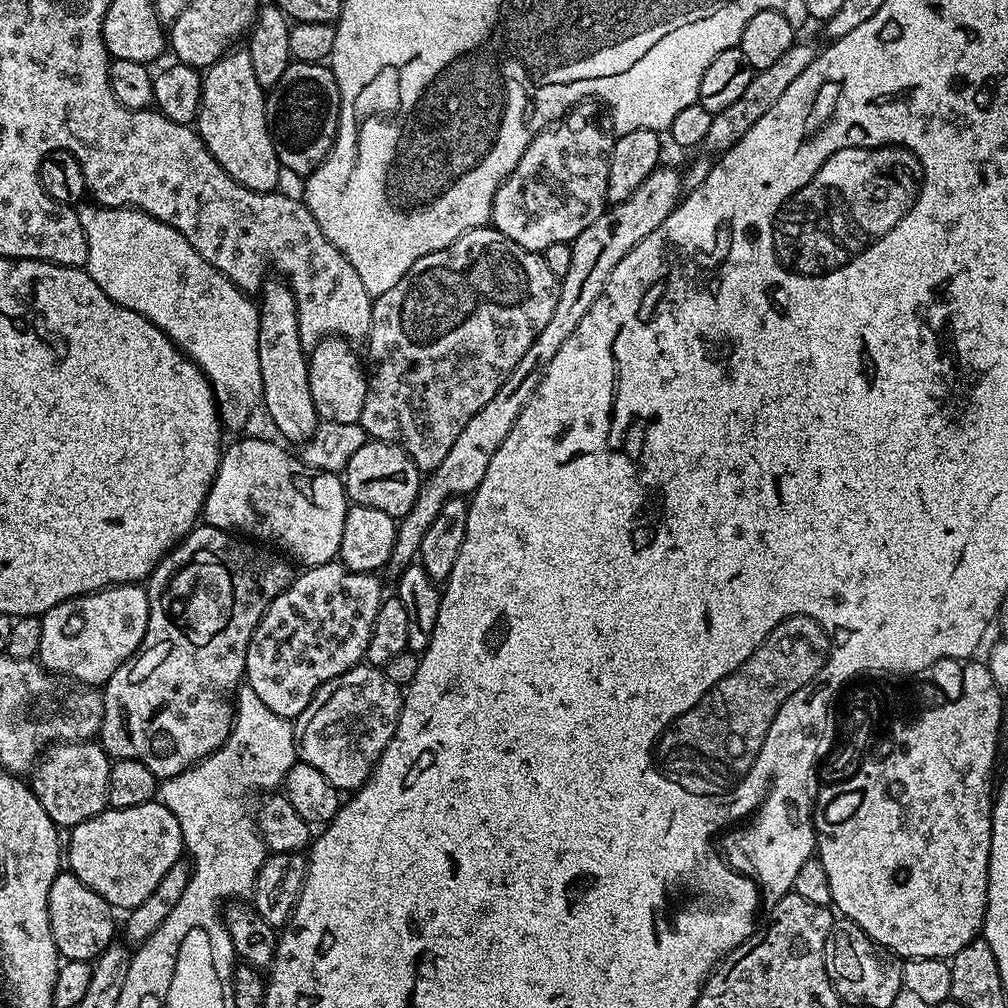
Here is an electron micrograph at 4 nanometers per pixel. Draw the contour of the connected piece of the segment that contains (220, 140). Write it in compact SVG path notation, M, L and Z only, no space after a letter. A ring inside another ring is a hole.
M247 50L229 51L218 62L214 62L206 69L200 85L200 109L196 112L194 127L206 150L222 166L230 178L234 178L242 186L255 192L275 192L281 187L280 159L274 150L274 142L270 138L270 130L266 122L266 89L258 86L258 78L254 78L254 70L250 67L250 54Z

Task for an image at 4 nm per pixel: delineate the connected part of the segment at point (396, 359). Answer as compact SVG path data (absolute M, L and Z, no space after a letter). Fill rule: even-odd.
M485 226L483 228L471 228L470 231L464 232L453 244L438 250L434 254L426 254L406 270L402 282L390 286L386 294L375 297L372 301L372 325L366 337L368 344L368 360L366 356L366 375L368 378L368 393L366 394L366 406L362 406L362 414L358 423L364 427L364 431L374 440L385 440L391 444L396 444L416 463L421 473L427 474L433 472L450 454L450 446L458 439L458 434L466 430L466 422L498 394L502 382L522 362L522 354L530 350L534 338L542 334L542 329L546 327L546 322L550 322L550 314L554 314L554 306L558 306L560 297L560 280L554 274L550 274L550 266L546 266L543 255L539 252L531 252L518 242L510 242L506 234L502 234L497 228Z

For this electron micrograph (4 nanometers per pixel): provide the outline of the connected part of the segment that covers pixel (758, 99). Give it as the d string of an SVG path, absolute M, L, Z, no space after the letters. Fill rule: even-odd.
M795 42L786 50L786 54L774 63L774 66L757 71L750 86L746 86L746 90L731 106L726 106L726 110L713 115L703 147L712 154L729 152L740 141L742 134L746 134L746 130L750 130L750 126L754 126L754 122L758 122L758 118L762 118L762 114L766 114L766 110L770 110L770 106L774 106L774 102L782 98L782 94L786 94L786 86L790 86L790 82L794 82L794 78L798 78L798 74L802 74L802 70L806 70L810 62L814 62L817 51L817 45Z

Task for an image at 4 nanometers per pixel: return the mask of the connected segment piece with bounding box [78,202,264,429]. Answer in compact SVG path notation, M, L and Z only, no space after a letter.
M84 202L78 208L78 227L84 231L86 264L94 282L115 304L126 306L142 318L154 322L176 343L184 355L204 371L212 383L216 406L223 427L240 428L248 415L262 404L264 387L258 366L259 307L253 297L236 284L231 284L220 272L205 265L204 259L184 235L158 217L138 208L106 208L95 202Z

